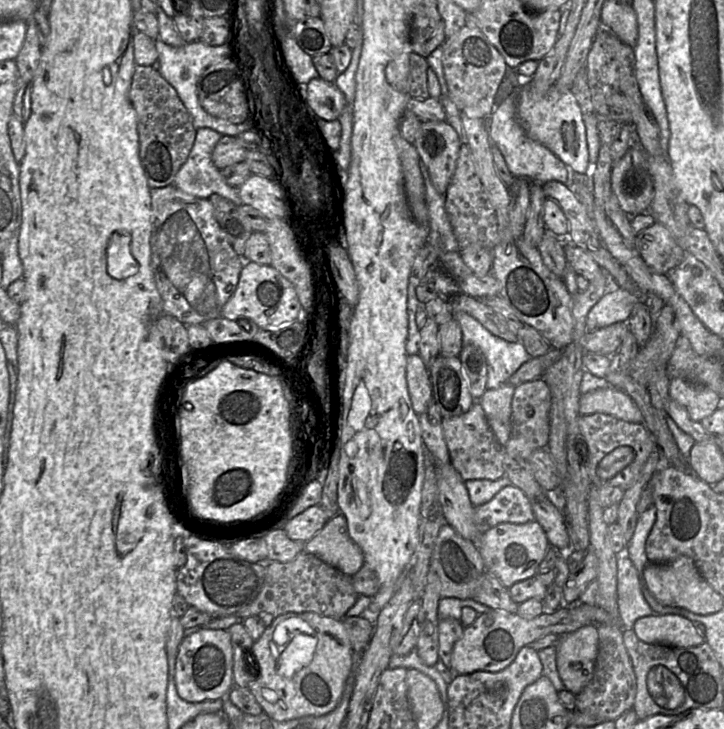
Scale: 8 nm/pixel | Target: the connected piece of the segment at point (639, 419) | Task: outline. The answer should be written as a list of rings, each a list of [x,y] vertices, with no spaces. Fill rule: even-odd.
[[[613,387],[582,394],[579,400],[579,413],[603,413],[626,422],[643,423],[643,415],[632,398]]]

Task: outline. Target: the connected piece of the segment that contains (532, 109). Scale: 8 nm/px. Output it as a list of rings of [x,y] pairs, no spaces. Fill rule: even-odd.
[[[523,79],[518,89],[517,116],[528,135],[557,155],[570,170],[589,170],[589,151],[582,109],[571,90],[559,90],[556,85],[547,92],[536,92]]]

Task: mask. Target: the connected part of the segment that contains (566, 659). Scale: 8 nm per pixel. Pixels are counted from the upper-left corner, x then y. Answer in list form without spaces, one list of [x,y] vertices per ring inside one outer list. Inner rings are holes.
[[[587,624],[574,632],[559,635],[556,666],[565,689],[578,695],[592,678],[598,653],[595,624]]]

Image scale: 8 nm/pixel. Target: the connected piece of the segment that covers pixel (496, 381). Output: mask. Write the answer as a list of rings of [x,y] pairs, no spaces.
[[[454,311],[454,318],[462,330],[463,344],[478,347],[486,359],[487,389],[507,383],[510,376],[531,359],[520,340],[508,342],[493,335],[477,319],[463,311]]]

